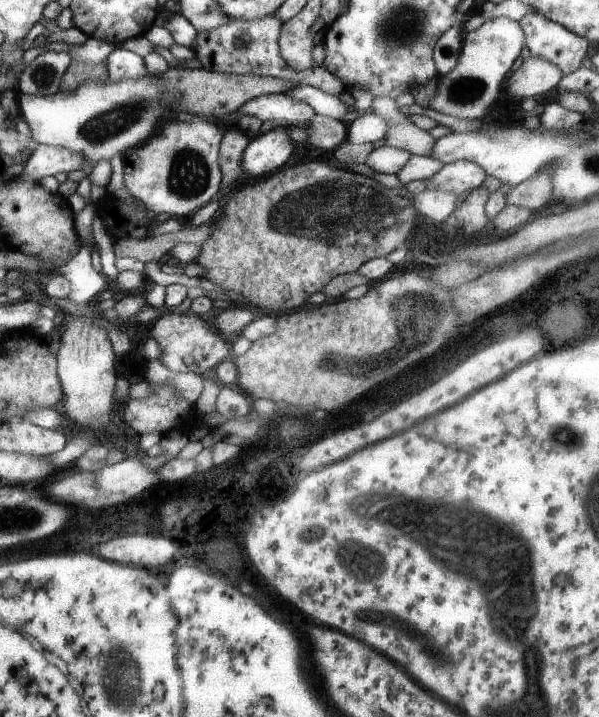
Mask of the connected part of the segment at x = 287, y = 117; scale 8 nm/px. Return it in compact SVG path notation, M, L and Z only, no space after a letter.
M283 93L259 95L243 102L237 108L236 116L249 115L264 120L283 120L287 126L308 121L316 112L311 105L293 100Z

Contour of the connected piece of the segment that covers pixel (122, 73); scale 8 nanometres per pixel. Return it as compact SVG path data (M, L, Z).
M115 46L105 61L108 68L108 80L111 82L134 79L149 74L141 57L120 46Z

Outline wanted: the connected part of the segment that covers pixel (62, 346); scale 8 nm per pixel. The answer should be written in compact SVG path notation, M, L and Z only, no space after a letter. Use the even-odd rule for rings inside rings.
M73 316L59 340L56 373L63 388L63 414L80 428L89 424L105 427L109 422L107 412L110 410L111 392L116 388L113 386L116 384L113 374L113 352L105 330L95 324L85 326L85 322L87 318Z

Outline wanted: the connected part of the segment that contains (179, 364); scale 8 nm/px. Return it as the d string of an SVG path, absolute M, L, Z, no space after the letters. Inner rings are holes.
M168 312L161 318L155 320L151 329L147 333L150 337L155 338L159 347L160 355L158 361L165 365L171 371L176 373L204 373L214 364L219 364L227 359L232 346L227 346L225 340L221 340L215 332L209 330L201 318L187 313Z

